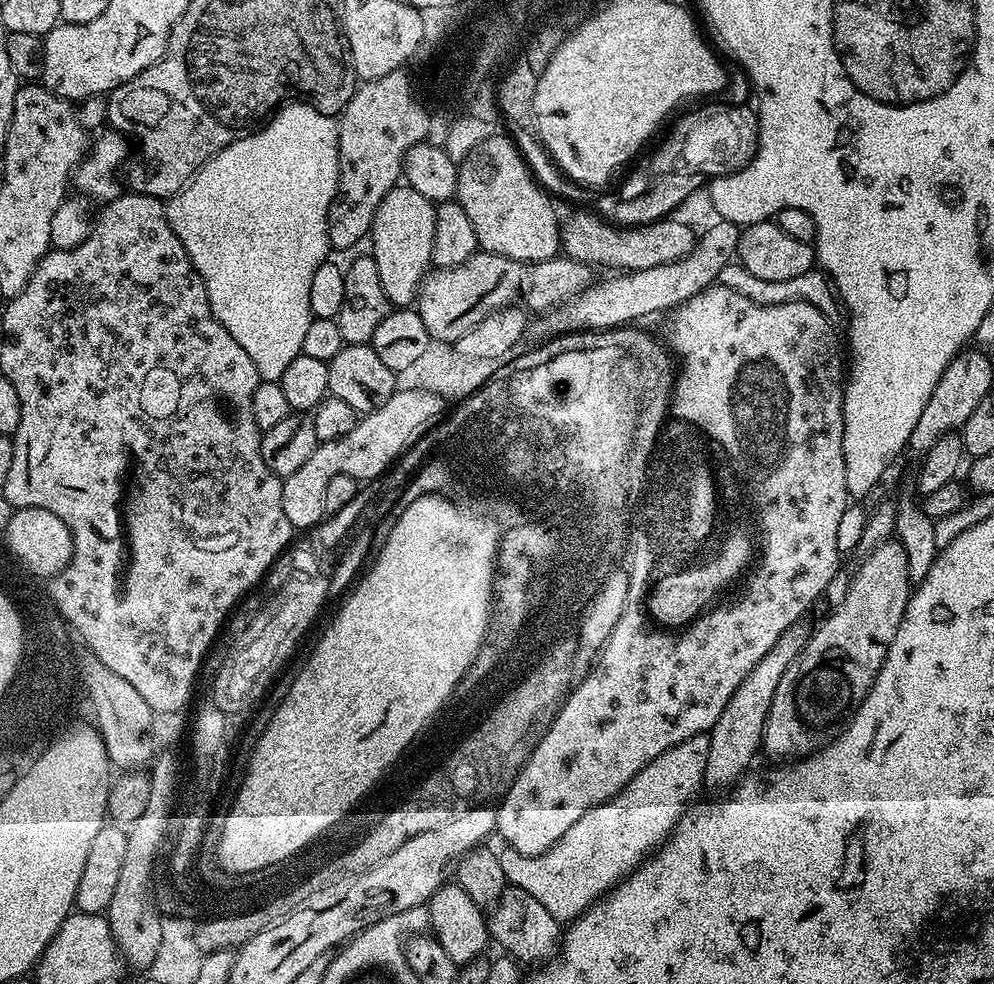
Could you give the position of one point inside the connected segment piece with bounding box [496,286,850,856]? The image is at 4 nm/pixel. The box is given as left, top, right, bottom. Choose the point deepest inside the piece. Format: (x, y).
(747, 367)

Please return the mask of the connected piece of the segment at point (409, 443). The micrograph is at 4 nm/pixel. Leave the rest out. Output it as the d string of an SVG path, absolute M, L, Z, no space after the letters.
M399 389L386 402L382 402L382 406L363 413L350 434L342 434L342 438L337 440L317 443L314 454L306 458L306 463L282 480L282 510L286 510L286 518L290 518L293 529L315 529L325 519L322 498L326 498L326 482L330 482L330 478L338 478L338 474L350 474L350 478L367 482L375 476L383 477L405 452L441 423L445 415L444 405L445 398L432 392Z

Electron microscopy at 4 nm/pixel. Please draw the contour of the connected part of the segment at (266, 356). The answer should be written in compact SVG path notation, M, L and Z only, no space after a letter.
M288 102L283 105L265 123L248 136L241 140L228 144L221 150L215 152L205 164L200 167L195 176L167 201L168 221L178 234L194 270L202 278L206 286L206 294L210 298L212 312L230 330L230 338L250 354L254 366L258 370L261 380L274 380L279 382L286 366L294 362L302 354L302 342L305 341L306 330L309 329L314 319L310 310L310 282L314 278L314 270L322 266L329 259L330 245L328 243L328 211L332 205L332 200L336 196L338 186L338 174L340 173L340 159L338 158L338 124L333 117L322 114L307 102Z

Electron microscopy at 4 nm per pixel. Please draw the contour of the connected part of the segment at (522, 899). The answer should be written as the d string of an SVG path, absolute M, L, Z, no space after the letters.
M505 889L495 910L487 919L489 937L505 951L511 959L528 966L540 966L551 961L559 951L562 938L561 923L555 919L542 903L526 891Z

